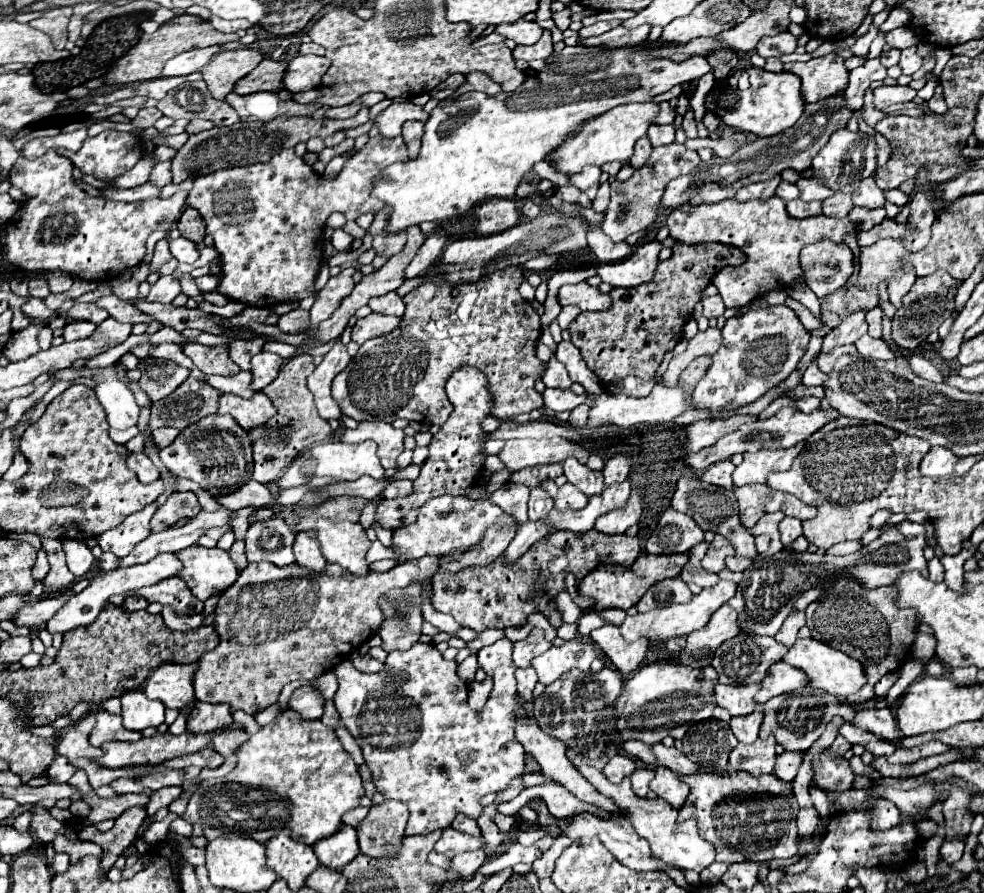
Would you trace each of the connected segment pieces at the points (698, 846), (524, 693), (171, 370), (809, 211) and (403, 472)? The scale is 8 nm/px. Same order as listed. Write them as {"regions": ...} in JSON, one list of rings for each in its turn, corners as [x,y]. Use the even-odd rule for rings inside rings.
{"regions":[[[[566,750],[566,756],[574,762],[574,766],[590,780],[590,784],[606,794],[606,796],[612,796],[614,802],[622,808],[622,810],[630,810],[630,814],[626,816],[632,826],[636,828],[636,832],[646,838],[650,842],[650,850],[656,858],[662,858],[666,864],[676,864],[684,870],[694,870],[694,872],[702,872],[706,866],[710,866],[714,860],[716,860],[716,850],[714,850],[714,844],[706,842],[700,834],[698,834],[698,822],[696,818],[688,818],[684,820],[682,824],[678,824],[676,820],[676,808],[672,808],[672,804],[660,800],[660,798],[640,798],[632,792],[630,788],[630,778],[624,778],[622,784],[610,784],[604,774],[600,770],[596,770],[594,766],[582,762],[572,750]]],[[[518,668],[516,670],[516,680],[518,680],[518,694],[524,698],[524,700],[532,700],[532,690],[538,682],[536,678],[536,672],[534,668]]],[[[152,360],[142,364],[140,386],[142,386],[142,390],[146,390],[146,394],[150,396],[152,402],[172,394],[190,374],[188,368],[180,368],[174,362],[166,362],[164,370],[160,370],[160,368],[162,366],[158,366],[158,362],[152,362]]],[[[790,200],[786,202],[786,210],[790,218],[808,218],[820,214],[820,202],[804,202],[804,200]]],[[[409,465],[408,467],[401,469],[400,471],[396,471],[395,475],[393,475],[390,478],[386,478],[388,480],[391,481],[396,481],[399,479],[407,479],[407,480],[411,480],[412,482],[414,482],[414,480],[416,480],[416,478],[418,478],[420,473],[420,469],[419,468],[415,468],[415,465]]]]}

